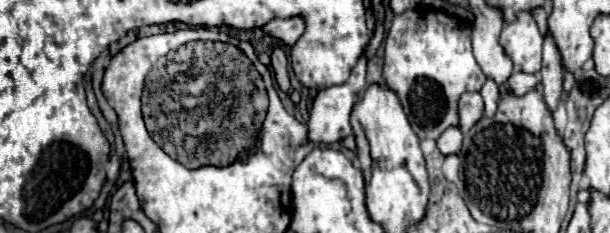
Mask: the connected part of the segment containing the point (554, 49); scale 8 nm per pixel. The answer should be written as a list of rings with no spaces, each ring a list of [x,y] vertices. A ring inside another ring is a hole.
[[[546,32],[546,36],[544,36],[544,62],[542,62],[542,70],[540,70],[540,82],[542,82],[542,94],[544,94],[544,100],[546,100],[550,112],[556,110],[558,100],[564,96],[562,74],[564,74],[564,66],[562,66],[560,50],[558,50],[558,46],[554,42],[554,36],[550,32]]]

